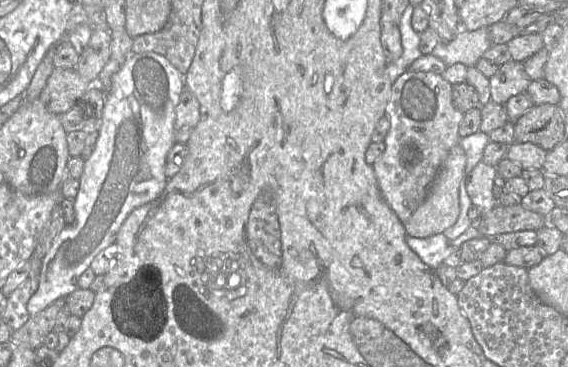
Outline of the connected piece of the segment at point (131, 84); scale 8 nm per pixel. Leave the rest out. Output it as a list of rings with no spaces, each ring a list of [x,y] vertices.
[[[144,52],[139,54],[130,53],[126,57],[125,63],[122,68],[115,73],[111,78],[110,89],[105,93],[105,104],[102,110],[100,121],[98,122],[98,138],[96,140],[95,148],[88,159],[84,161],[82,175],[79,179],[79,190],[76,198],[74,199],[75,220],[72,224],[67,225],[55,238],[49,251],[42,259],[41,273],[39,287],[34,295],[30,298],[27,309],[30,316],[34,316],[40,311],[47,308],[54,301],[59,298],[66,298],[78,286],[78,280],[82,273],[88,269],[93,259],[106,247],[115,242],[117,233],[122,226],[127,216],[136,208],[145,205],[157,199],[166,187],[168,178],[165,175],[165,164],[169,151],[175,144],[175,109],[180,101],[180,96],[185,88],[183,75],[162,55],[155,52]]]

